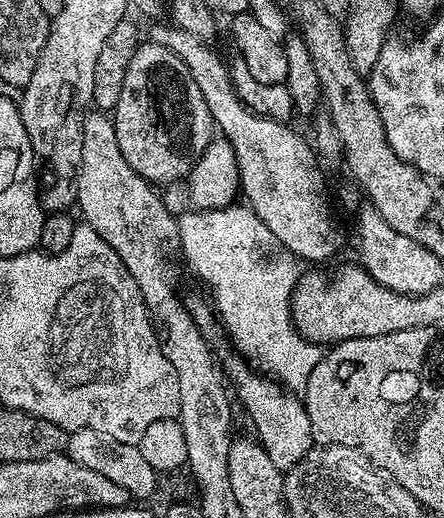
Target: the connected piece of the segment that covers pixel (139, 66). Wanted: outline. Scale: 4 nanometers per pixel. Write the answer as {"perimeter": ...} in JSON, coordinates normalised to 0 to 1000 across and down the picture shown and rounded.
{"perimeter":[[[315,83],[300,104],[255,230],[282,313],[333,351],[419,349],[480,268],[477,228],[435,143],[390,97],[360,85]]]}

